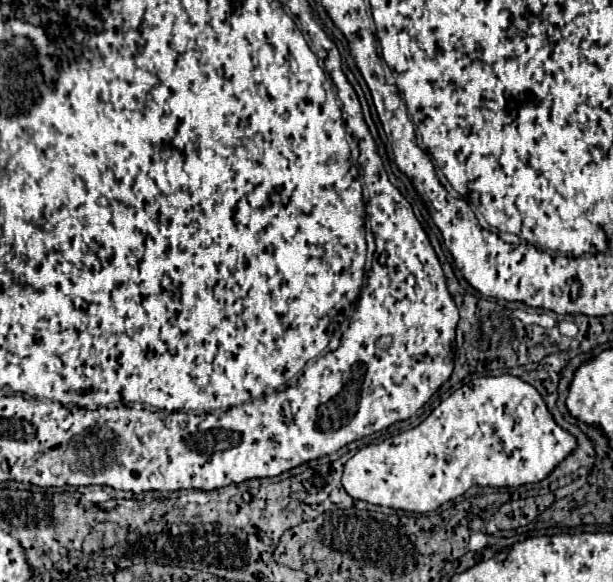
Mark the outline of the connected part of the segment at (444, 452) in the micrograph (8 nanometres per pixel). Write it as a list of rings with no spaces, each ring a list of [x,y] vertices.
[[[484,376],[448,396],[420,426],[392,436],[382,444],[370,444],[358,450],[344,466],[342,486],[356,500],[424,514],[462,496],[472,486],[504,488],[542,482],[570,456],[570,450],[576,450],[576,446],[576,438],[556,424],[546,402],[532,384],[518,376]]]

